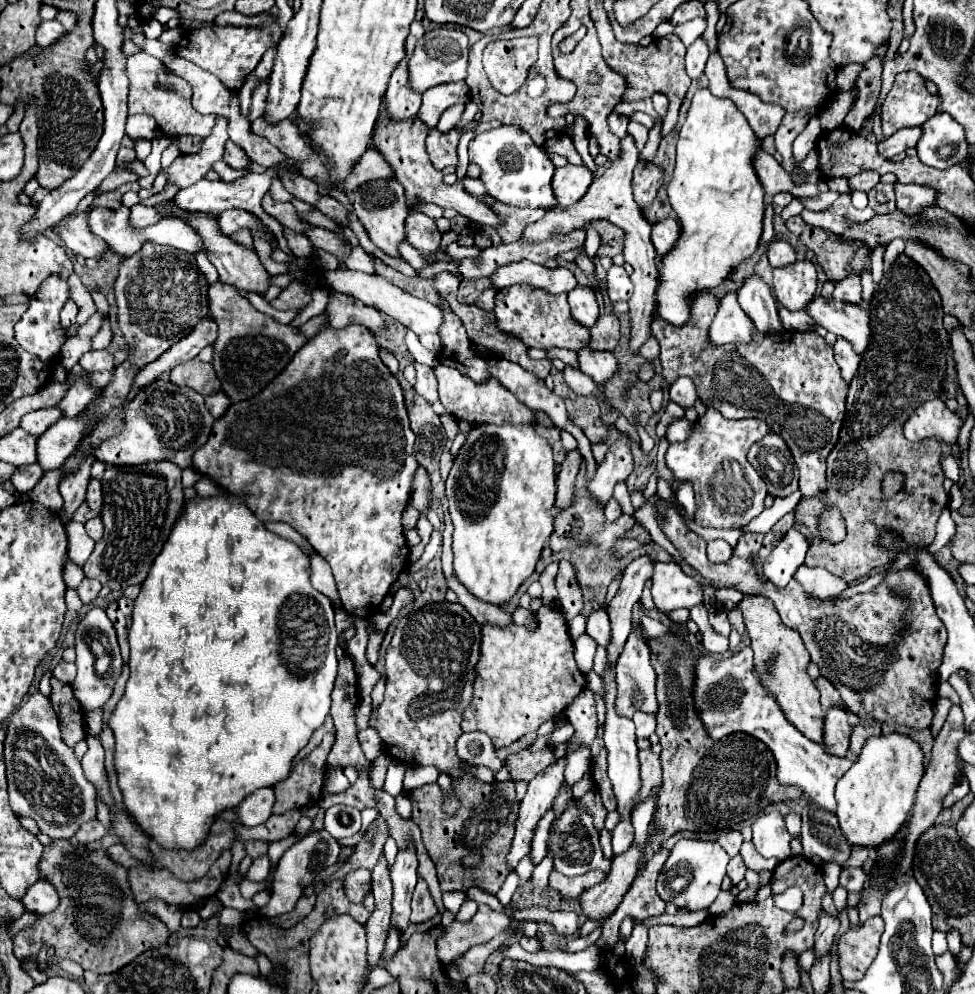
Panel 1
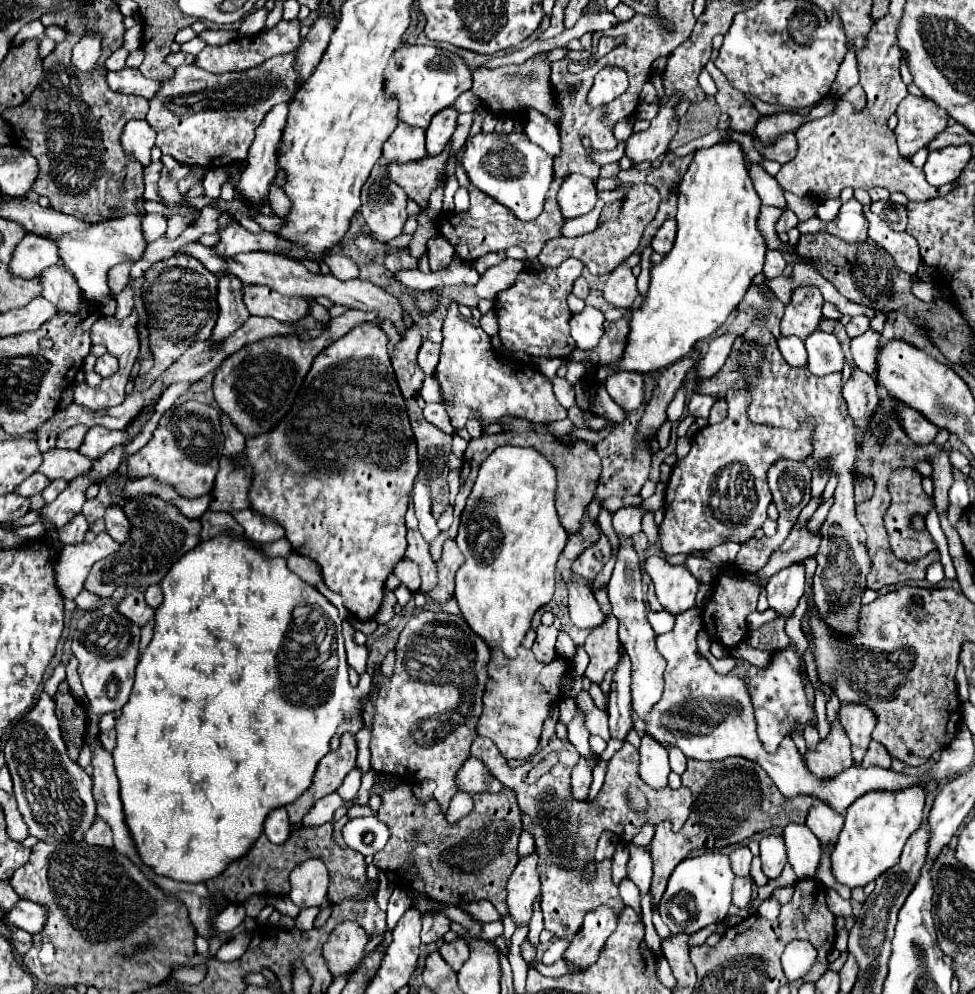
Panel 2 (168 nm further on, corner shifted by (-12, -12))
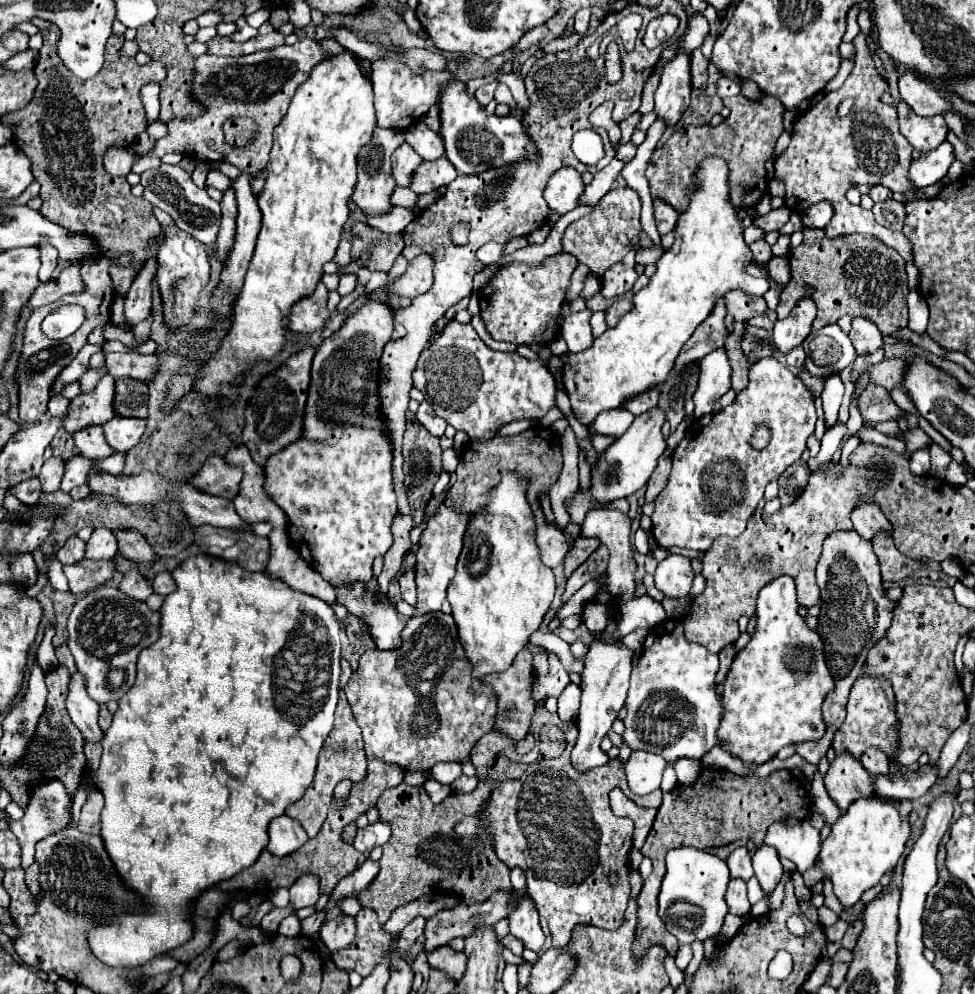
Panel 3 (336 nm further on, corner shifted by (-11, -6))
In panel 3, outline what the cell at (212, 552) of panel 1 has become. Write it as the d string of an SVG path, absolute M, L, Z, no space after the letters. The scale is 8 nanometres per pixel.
M204 554L182 560L170 574L176 580L176 590L166 596L160 608L160 638L140 652L136 682L128 690L128 694L118 700L120 708L116 710L112 726L106 730L102 740L100 768L96 770L96 774L92 774L92 784L104 790L102 794L106 804L102 810L102 838L108 846L108 854L112 854L112 862L116 870L120 870L120 876L124 876L124 882L128 882L128 886L132 886L132 890L142 894L148 902L144 914L120 916L114 918L110 924L88 932L92 952L104 964L118 968L142 966L154 956L184 944L192 936L192 924L188 922L188 902L192 902L192 898L196 898L200 890L220 880L228 880L256 862L260 850L264 850L268 844L266 830L270 820L282 816L286 806L300 800L314 778L318 754L334 726L334 710L340 692L340 622L330 604L316 596L292 590L286 582L270 578L266 572L252 574L240 568L236 562L224 562L222 558L212 558Z

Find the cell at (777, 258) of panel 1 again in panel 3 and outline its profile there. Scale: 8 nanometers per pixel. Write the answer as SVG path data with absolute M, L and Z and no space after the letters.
M756 240L752 244L752 252L754 252L754 260L758 264L766 264L772 260L772 246L766 240Z

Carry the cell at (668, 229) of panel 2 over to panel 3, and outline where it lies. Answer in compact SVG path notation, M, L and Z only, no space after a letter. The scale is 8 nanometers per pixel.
M654 200L654 220L656 220L656 226L658 226L660 236L666 236L668 232L674 230L676 218L678 218L678 212L672 206Z

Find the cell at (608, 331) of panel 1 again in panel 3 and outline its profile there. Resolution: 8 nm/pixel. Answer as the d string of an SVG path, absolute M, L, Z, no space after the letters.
M620 298L618 302L614 302L608 312L606 312L606 324L608 328L614 328L618 324L618 320L632 308L632 300L630 298Z

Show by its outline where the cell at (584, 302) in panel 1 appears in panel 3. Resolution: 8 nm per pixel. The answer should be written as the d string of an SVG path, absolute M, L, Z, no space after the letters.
M584 308L582 312L574 312L572 316L566 316L562 322L562 338L568 344L570 352L580 352L586 350L592 344L592 334L590 334L590 316L594 312L590 308Z

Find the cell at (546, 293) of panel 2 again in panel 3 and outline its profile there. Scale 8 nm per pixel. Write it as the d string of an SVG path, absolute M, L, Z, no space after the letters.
M560 252L540 264L514 262L504 266L498 276L478 292L480 316L494 340L512 344L550 344L560 336L558 316L566 300L570 276L578 266L576 256Z

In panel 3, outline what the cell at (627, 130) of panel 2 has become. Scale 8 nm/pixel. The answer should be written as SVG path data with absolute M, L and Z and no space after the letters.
M604 102L600 104L592 114L590 114L590 124L594 128L604 128L610 136L610 142L612 146L618 144L620 140L620 126L612 120L612 110L614 110L614 104L612 102Z

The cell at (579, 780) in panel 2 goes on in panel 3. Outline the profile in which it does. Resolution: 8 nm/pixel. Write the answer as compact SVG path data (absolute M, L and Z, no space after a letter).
M594 640L590 644L590 650L586 654L586 668L582 672L582 704L578 714L578 740L572 750L572 766L578 772L588 772L594 766L602 766L608 762L606 752L600 748L600 740L606 736L606 732L612 728L612 722L618 718L620 708L626 702L628 682L630 682L630 658L632 650L616 644L604 644L600 640Z

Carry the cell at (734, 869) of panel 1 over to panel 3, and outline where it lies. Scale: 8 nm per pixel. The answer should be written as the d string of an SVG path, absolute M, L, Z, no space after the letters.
M732 878L726 890L726 904L728 912L736 916L744 916L750 912L750 902L746 896L746 882L742 878Z

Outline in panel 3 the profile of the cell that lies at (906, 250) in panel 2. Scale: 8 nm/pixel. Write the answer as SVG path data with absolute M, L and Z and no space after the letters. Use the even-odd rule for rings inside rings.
M860 32L854 38L854 70L846 78L844 86L836 92L826 94L812 110L800 114L794 124L790 146L776 158L776 178L786 184L786 206L796 212L804 212L808 206L822 202L824 198L832 202L834 216L826 226L826 234L846 236L854 232L872 234L886 246L894 248L908 264L912 262L912 242L902 234L876 222L871 210L854 205L844 198L846 190L852 184L882 184L890 190L900 190L902 194L908 190L916 190L908 176L908 168L912 164L912 146L902 138L898 130L896 108L890 108L882 102L882 94L890 92L886 78L878 72L868 42L868 34ZM844 98L854 98L856 104L846 118L836 116L836 108Z

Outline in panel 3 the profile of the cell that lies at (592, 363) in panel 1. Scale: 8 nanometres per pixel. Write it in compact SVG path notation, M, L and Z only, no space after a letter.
M650 388L642 394L636 394L636 398L628 398L624 402L624 410L630 410L634 416L638 416L648 412L652 406L656 406L656 402L658 402L658 390Z

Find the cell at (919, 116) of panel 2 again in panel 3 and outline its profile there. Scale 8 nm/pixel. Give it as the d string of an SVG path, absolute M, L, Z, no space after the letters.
M904 100L898 104L898 122L900 122L900 134L920 152L934 150L940 146L940 142L946 140L948 126L942 116L918 116Z

